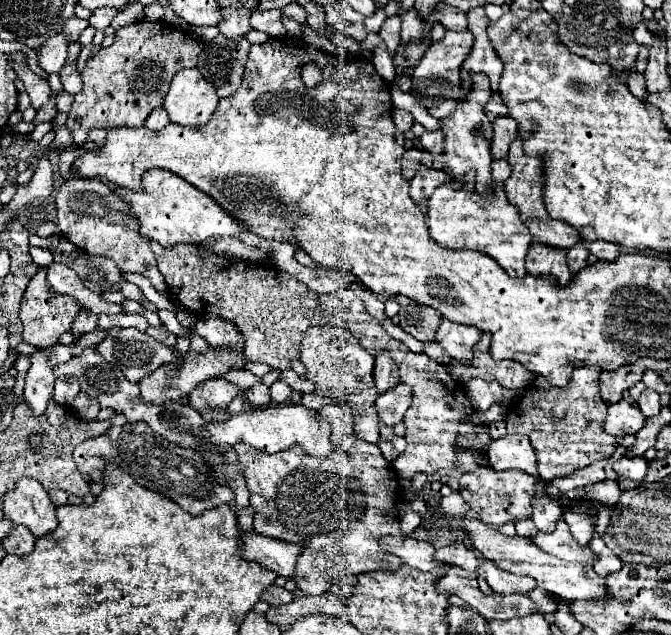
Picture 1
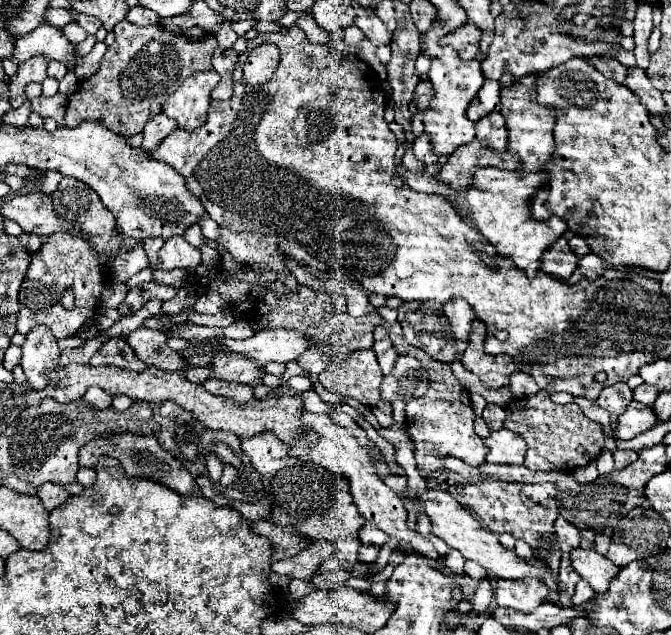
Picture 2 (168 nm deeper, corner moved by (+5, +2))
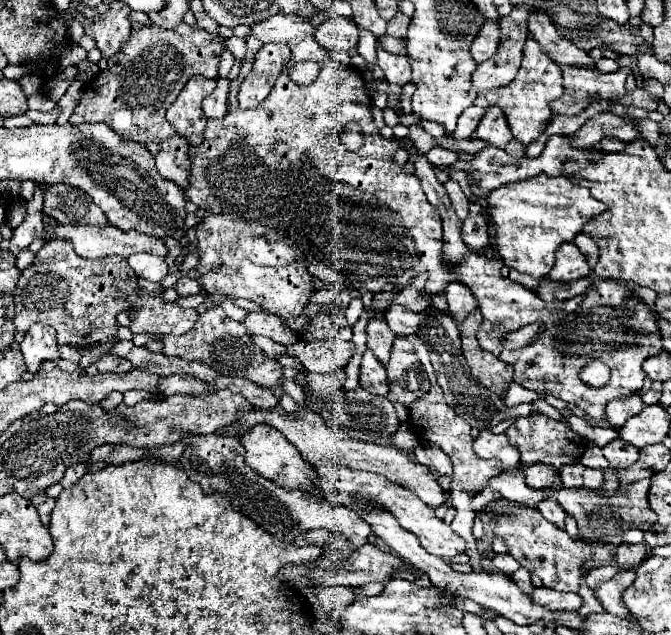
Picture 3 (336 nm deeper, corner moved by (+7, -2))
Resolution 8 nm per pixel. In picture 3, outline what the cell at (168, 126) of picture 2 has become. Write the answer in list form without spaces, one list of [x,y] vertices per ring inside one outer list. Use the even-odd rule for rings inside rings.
[[[173,134],[167,140],[163,140],[159,154],[155,156],[155,166],[157,172],[179,184],[181,188],[187,188],[187,178],[189,178],[189,162],[187,162],[187,148],[189,142],[181,134]]]

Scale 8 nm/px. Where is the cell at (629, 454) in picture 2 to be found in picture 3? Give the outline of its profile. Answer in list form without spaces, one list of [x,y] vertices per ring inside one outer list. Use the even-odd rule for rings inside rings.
[[[617,438],[603,448],[603,456],[613,466],[631,466],[631,462],[635,462],[635,458],[639,458],[639,450],[631,444],[623,442],[621,438]]]

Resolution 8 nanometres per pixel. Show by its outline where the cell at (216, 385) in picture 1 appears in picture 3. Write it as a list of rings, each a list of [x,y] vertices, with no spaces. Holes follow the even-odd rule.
[[[221,306],[211,308],[207,312],[203,312],[199,316],[199,320],[195,322],[195,326],[181,336],[163,336],[163,350],[173,350],[173,344],[193,344],[191,352],[195,352],[195,360],[197,362],[205,362],[209,364],[213,370],[227,374],[227,376],[239,376],[245,380],[255,382],[257,386],[263,388],[271,388],[275,386],[275,382],[281,380],[281,364],[275,358],[265,356],[265,352],[261,348],[257,348],[253,344],[253,340],[249,338],[245,326],[241,322],[231,320]]]

